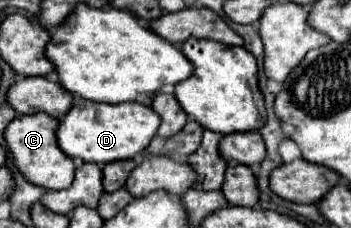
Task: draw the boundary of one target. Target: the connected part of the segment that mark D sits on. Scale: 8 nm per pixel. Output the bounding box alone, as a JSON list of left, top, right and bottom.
[57,98,161,164]

